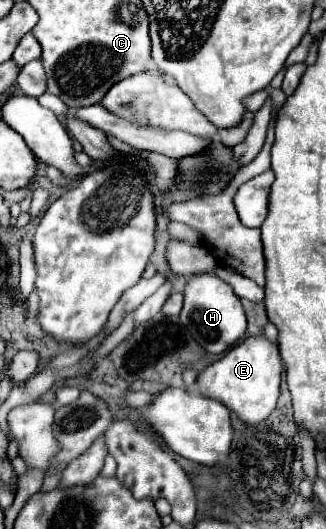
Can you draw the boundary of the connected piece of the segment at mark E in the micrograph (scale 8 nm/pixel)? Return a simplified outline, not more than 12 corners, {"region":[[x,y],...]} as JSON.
{"region":[[249,337],[197,375],[203,397],[257,425],[275,409],[283,363]]}

